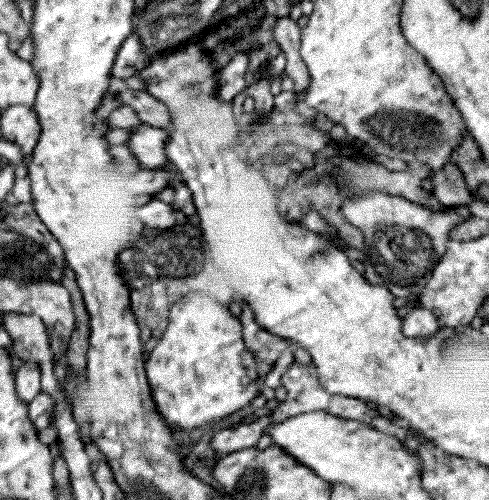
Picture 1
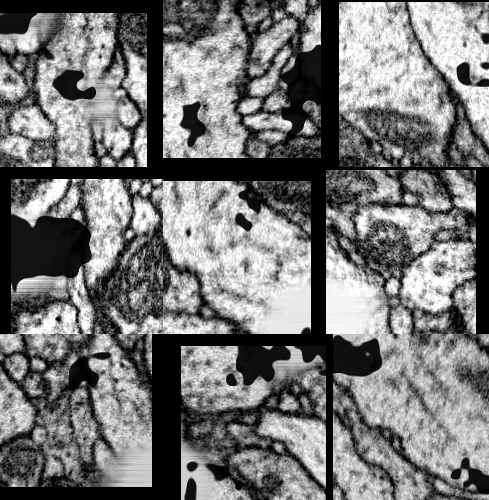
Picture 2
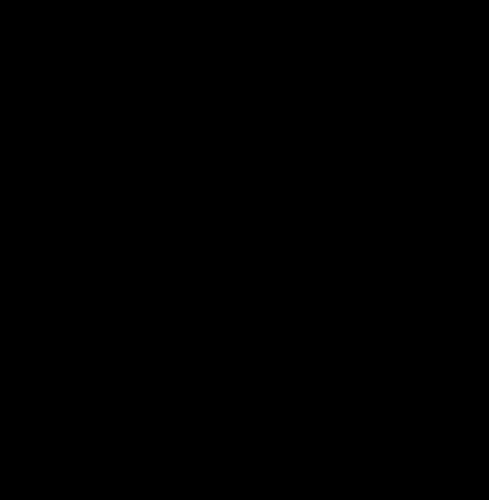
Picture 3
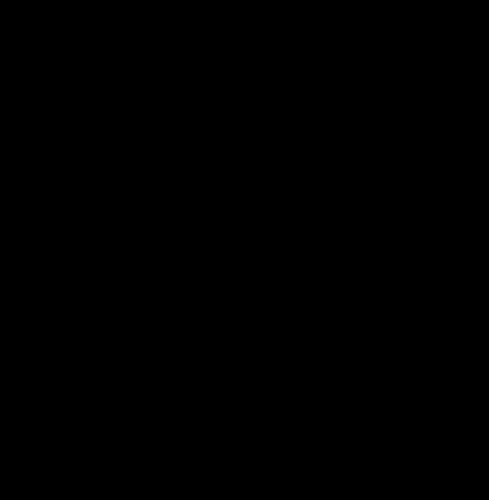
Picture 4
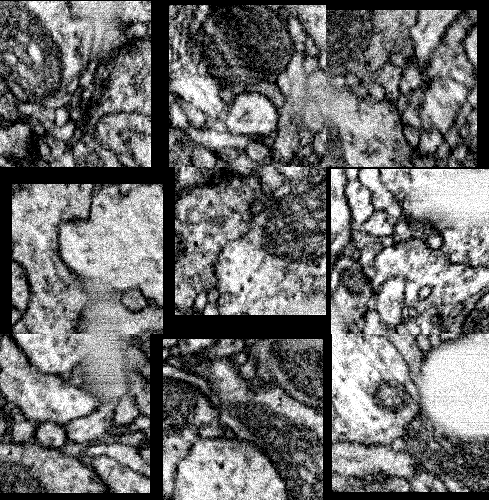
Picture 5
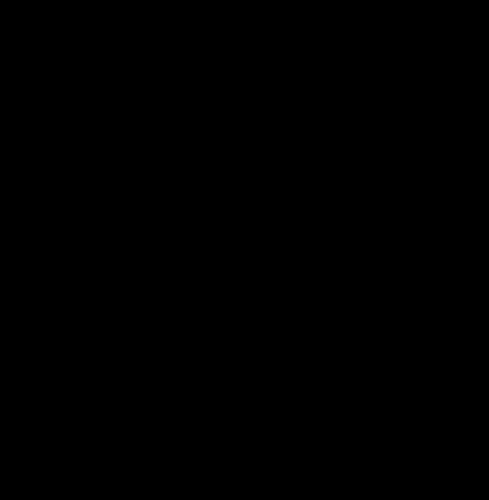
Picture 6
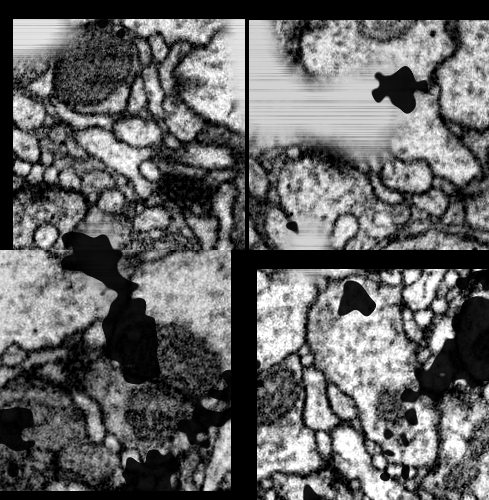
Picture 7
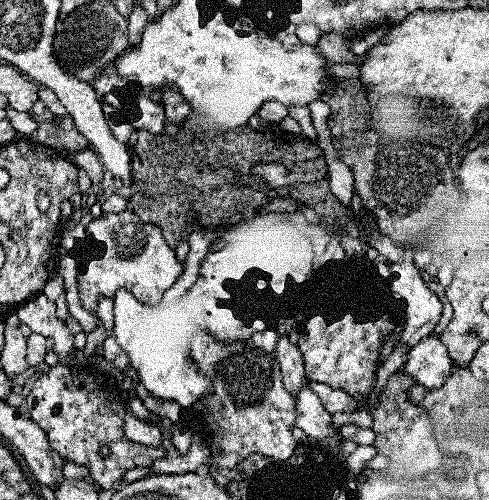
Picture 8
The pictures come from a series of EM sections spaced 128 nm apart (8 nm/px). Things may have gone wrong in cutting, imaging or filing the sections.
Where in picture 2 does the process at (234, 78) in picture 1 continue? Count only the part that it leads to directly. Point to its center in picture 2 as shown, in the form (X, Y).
(267, 44)

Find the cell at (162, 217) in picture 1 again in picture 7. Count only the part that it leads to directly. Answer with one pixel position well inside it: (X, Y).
(112, 202)

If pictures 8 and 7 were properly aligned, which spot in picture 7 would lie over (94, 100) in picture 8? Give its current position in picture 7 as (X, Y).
(106, 127)

